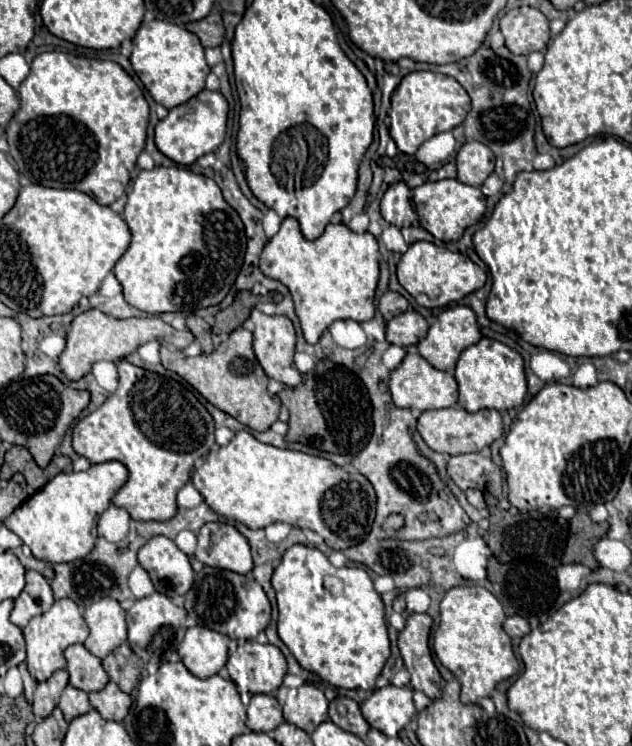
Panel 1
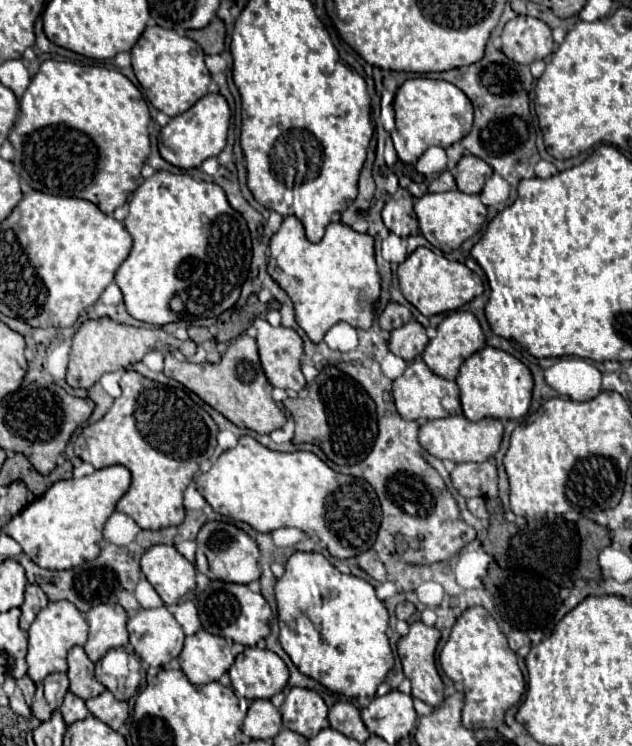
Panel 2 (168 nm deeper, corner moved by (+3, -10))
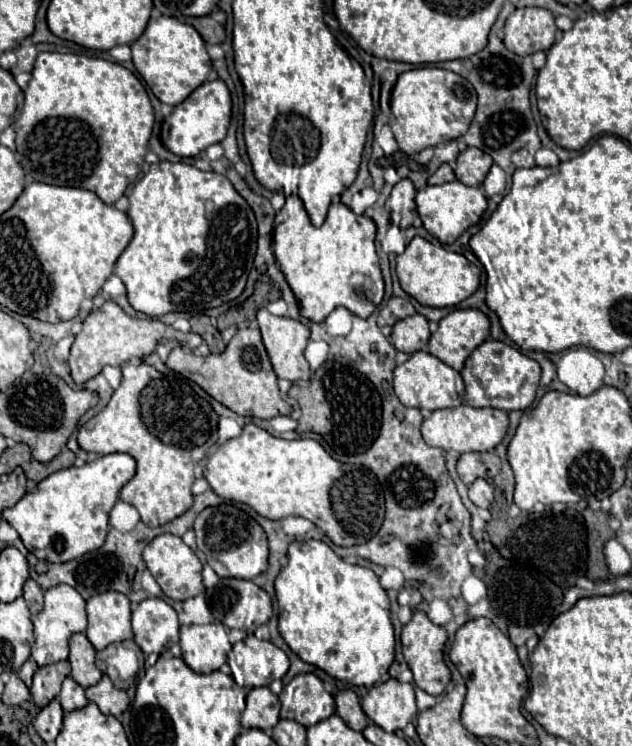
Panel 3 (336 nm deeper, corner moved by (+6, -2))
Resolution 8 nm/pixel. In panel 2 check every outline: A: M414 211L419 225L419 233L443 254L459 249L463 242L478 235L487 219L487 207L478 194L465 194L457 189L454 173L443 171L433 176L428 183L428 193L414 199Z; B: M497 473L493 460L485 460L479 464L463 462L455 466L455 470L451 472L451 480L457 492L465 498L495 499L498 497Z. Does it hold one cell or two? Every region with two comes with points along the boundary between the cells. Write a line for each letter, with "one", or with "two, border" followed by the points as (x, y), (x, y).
A: two, border (456, 189), (442, 191), (428, 193)
B: one

